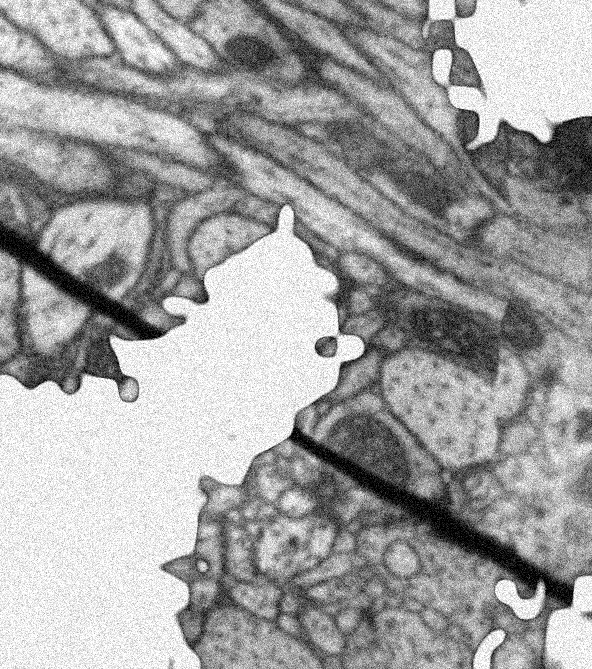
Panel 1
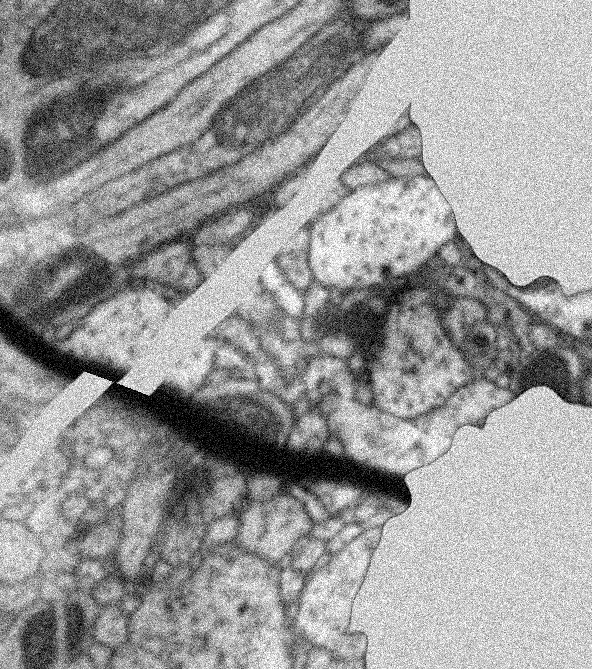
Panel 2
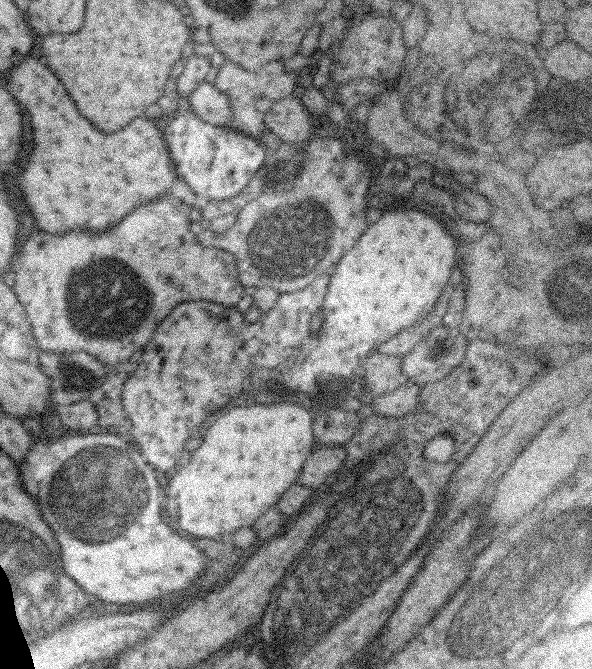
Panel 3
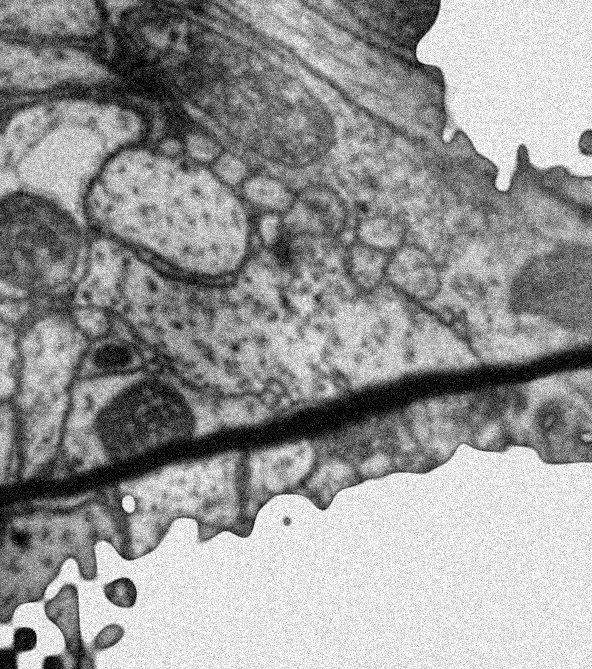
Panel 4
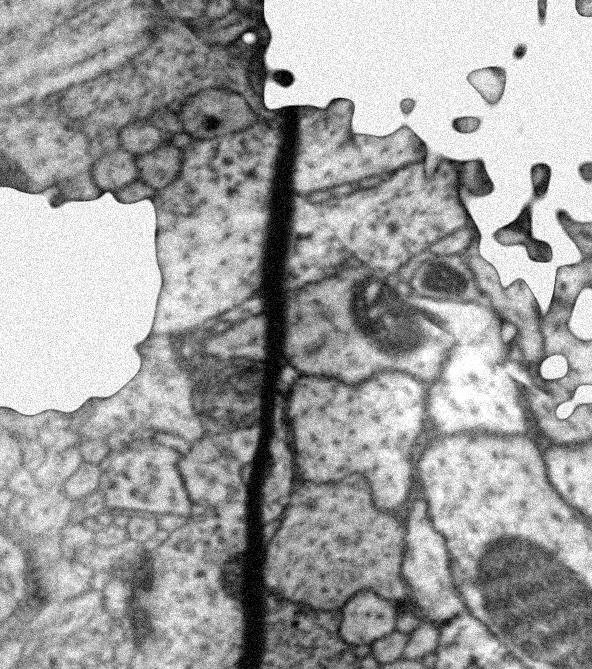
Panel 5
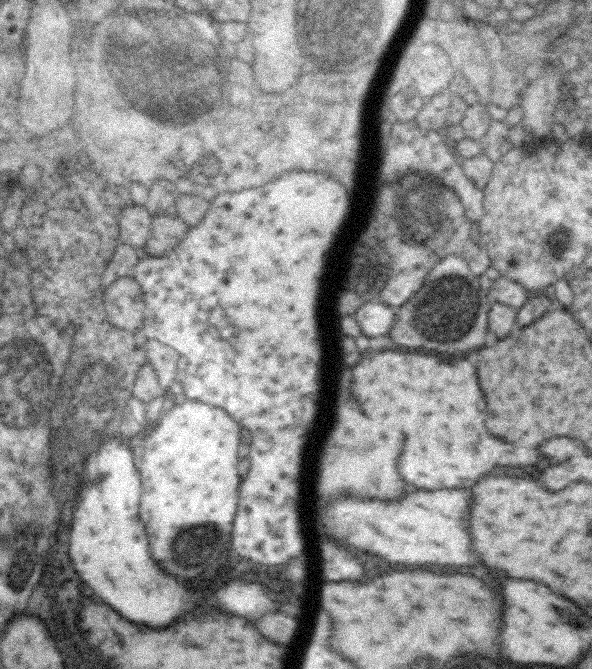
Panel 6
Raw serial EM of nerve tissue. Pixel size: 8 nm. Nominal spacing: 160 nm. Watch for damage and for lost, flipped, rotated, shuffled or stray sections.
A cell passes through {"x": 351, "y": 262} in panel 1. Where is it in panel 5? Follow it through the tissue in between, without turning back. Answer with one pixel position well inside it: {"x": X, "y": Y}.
{"x": 141, "y": 138}

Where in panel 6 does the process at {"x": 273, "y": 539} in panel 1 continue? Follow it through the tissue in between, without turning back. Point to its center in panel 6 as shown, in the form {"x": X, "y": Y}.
{"x": 375, "y": 319}

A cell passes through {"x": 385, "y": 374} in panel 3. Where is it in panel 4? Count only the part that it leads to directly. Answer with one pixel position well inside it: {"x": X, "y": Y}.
{"x": 367, "y": 267}

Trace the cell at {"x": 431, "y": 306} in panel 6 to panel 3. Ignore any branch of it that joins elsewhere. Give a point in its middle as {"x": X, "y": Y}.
{"x": 208, "y": 103}

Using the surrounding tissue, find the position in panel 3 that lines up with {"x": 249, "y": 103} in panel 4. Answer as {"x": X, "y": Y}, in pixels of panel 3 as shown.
{"x": 353, "y": 542}

